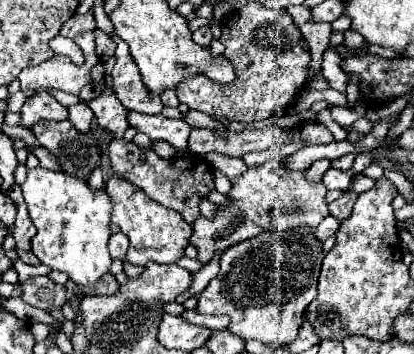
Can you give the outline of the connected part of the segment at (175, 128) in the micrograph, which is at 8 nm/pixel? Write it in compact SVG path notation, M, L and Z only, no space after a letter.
M128 111L128 121L132 127L146 133L150 139L164 139L172 143L178 149L178 155L186 149L188 135L192 131L192 127L186 121L166 119L162 115L144 115L136 111Z

